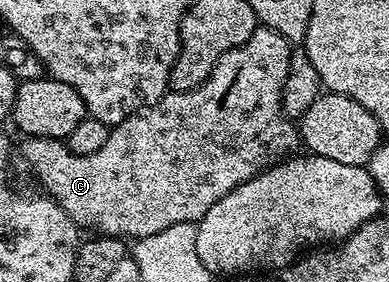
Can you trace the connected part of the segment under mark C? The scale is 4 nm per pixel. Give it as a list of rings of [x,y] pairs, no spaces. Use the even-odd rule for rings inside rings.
[[[258,25],[247,44],[231,48],[215,64],[211,76],[194,90],[167,92],[156,104],[110,129],[107,144],[91,156],[75,156],[59,138],[26,137],[21,158],[41,181],[40,189],[71,216],[82,231],[97,236],[136,240],[155,236],[171,224],[198,223],[223,196],[288,159],[299,146],[299,130],[281,113],[281,93],[289,75],[291,44],[279,32]]]

